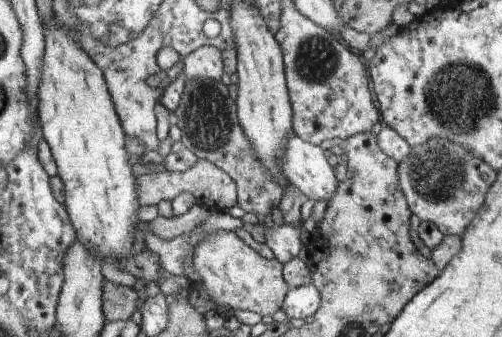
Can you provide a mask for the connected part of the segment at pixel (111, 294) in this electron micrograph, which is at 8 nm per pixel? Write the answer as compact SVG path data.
M105 281L104 314L106 321L129 321L138 303L136 289Z

